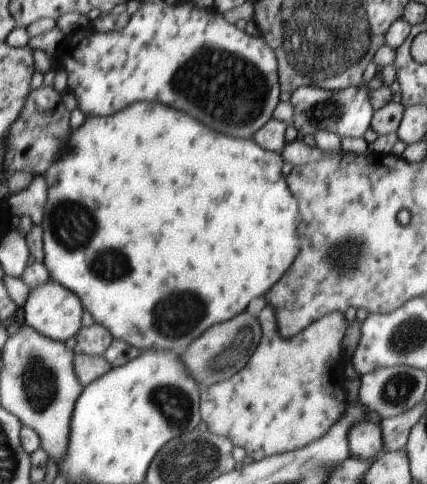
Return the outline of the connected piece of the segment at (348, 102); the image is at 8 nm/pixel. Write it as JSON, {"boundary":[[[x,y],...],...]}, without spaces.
{"boundary":[[[370,84],[362,85],[333,93],[321,88],[300,85],[289,100],[293,106],[291,123],[303,136],[312,135],[317,130],[325,130],[338,137],[363,138],[370,129],[371,119],[374,117],[374,107],[370,103],[370,87]]]}

